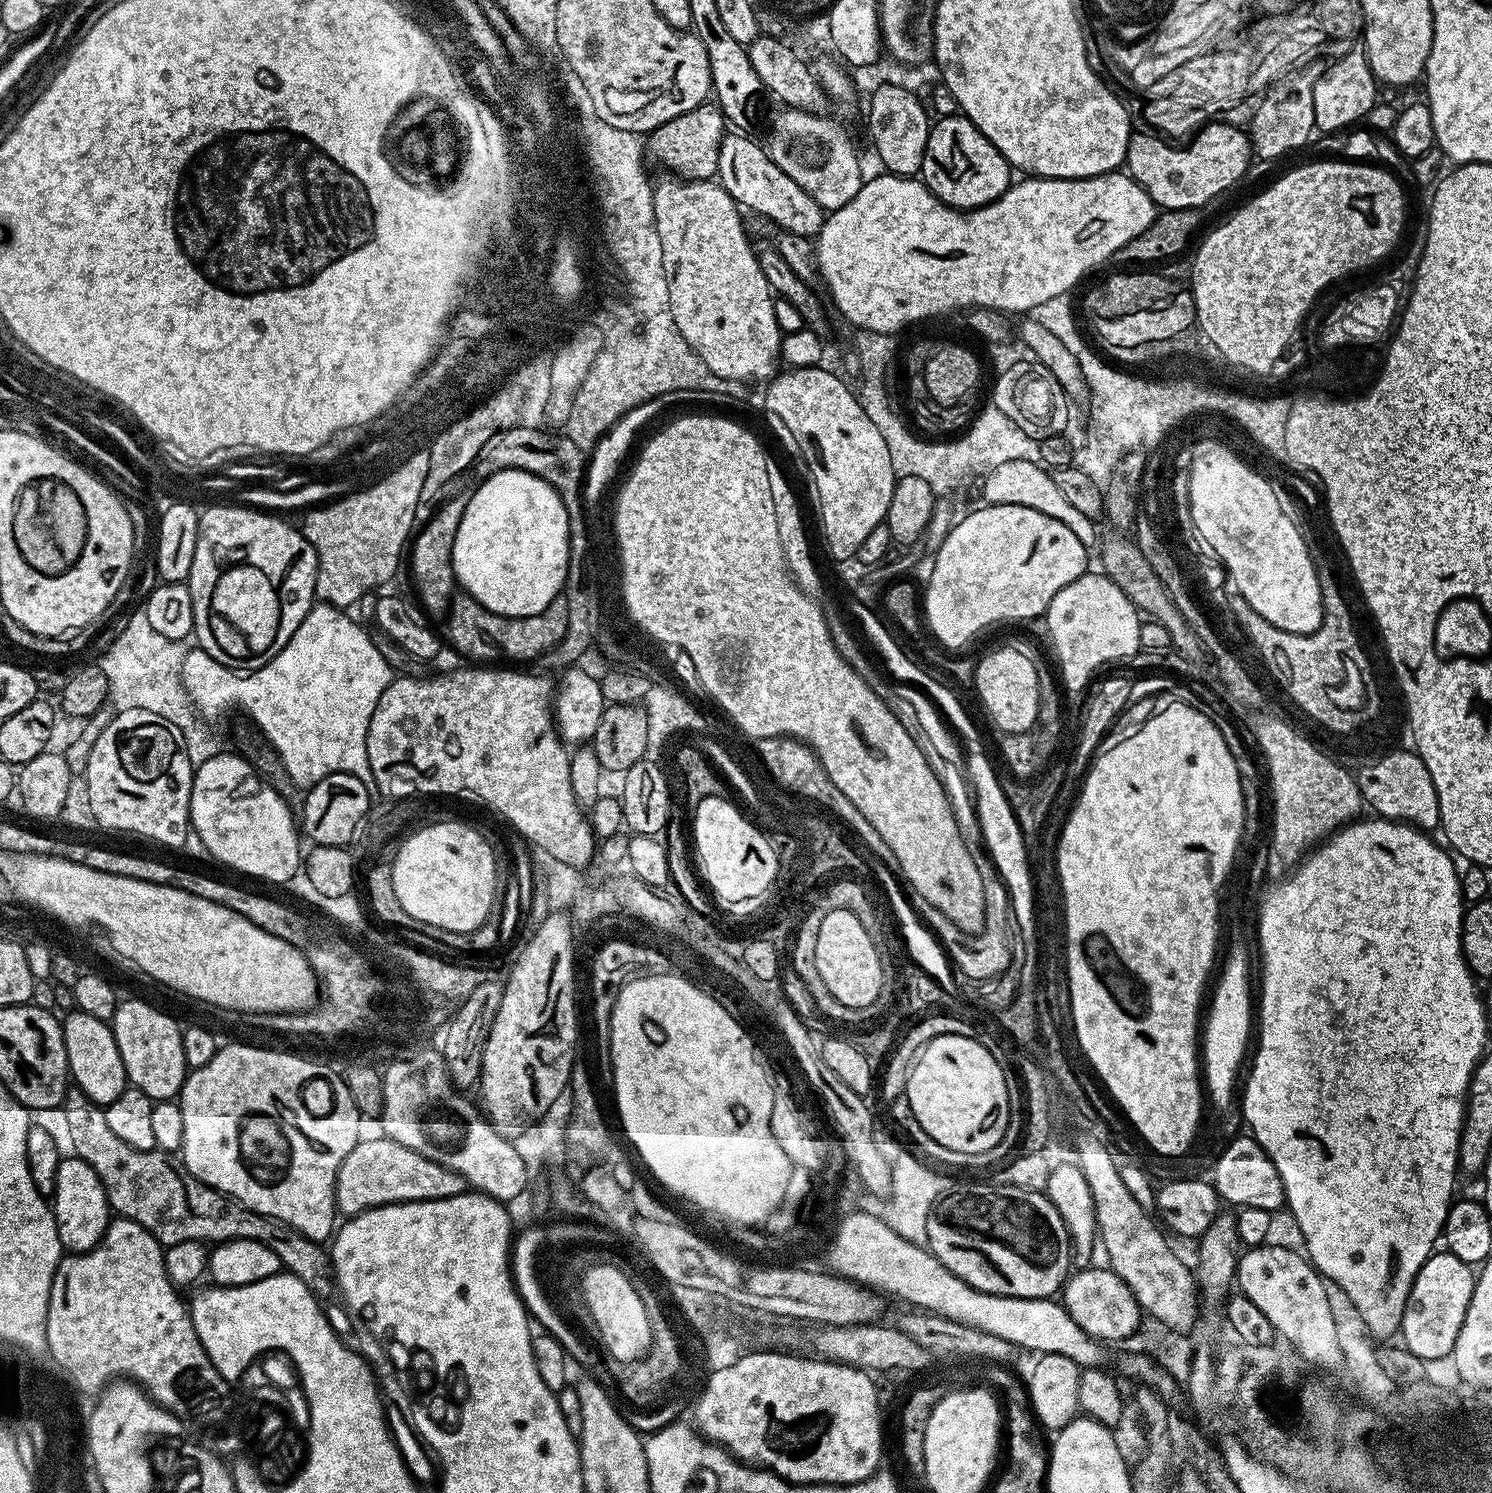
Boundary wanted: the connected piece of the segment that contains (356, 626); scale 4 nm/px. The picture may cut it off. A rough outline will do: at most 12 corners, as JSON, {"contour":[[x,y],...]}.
{"contour":[[313,603],[266,666],[196,646],[205,721],[237,708],[307,790],[380,796],[366,734],[394,669],[342,608]]}

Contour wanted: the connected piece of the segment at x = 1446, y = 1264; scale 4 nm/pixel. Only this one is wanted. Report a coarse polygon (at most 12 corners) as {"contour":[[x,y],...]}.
{"contour":[[1433,1251],[1399,1335],[1429,1362],[1451,1357],[1474,1294],[1473,1265]]}

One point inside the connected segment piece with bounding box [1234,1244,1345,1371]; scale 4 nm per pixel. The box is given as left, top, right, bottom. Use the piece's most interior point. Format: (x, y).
(1282, 1283)

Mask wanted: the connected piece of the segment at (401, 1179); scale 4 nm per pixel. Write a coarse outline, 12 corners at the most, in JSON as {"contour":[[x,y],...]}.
{"contour":[[377,1135],[336,1175],[341,1217],[445,1200],[458,1174]]}

